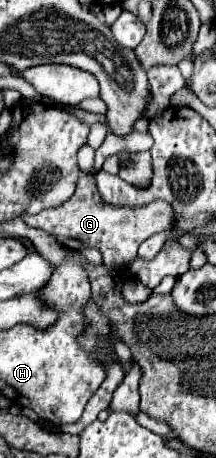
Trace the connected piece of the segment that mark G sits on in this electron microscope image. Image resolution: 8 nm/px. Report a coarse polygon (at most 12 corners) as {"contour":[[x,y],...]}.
{"contour":[[81,174],[65,204],[24,222],[125,268],[165,232],[171,206],[107,208]]}

